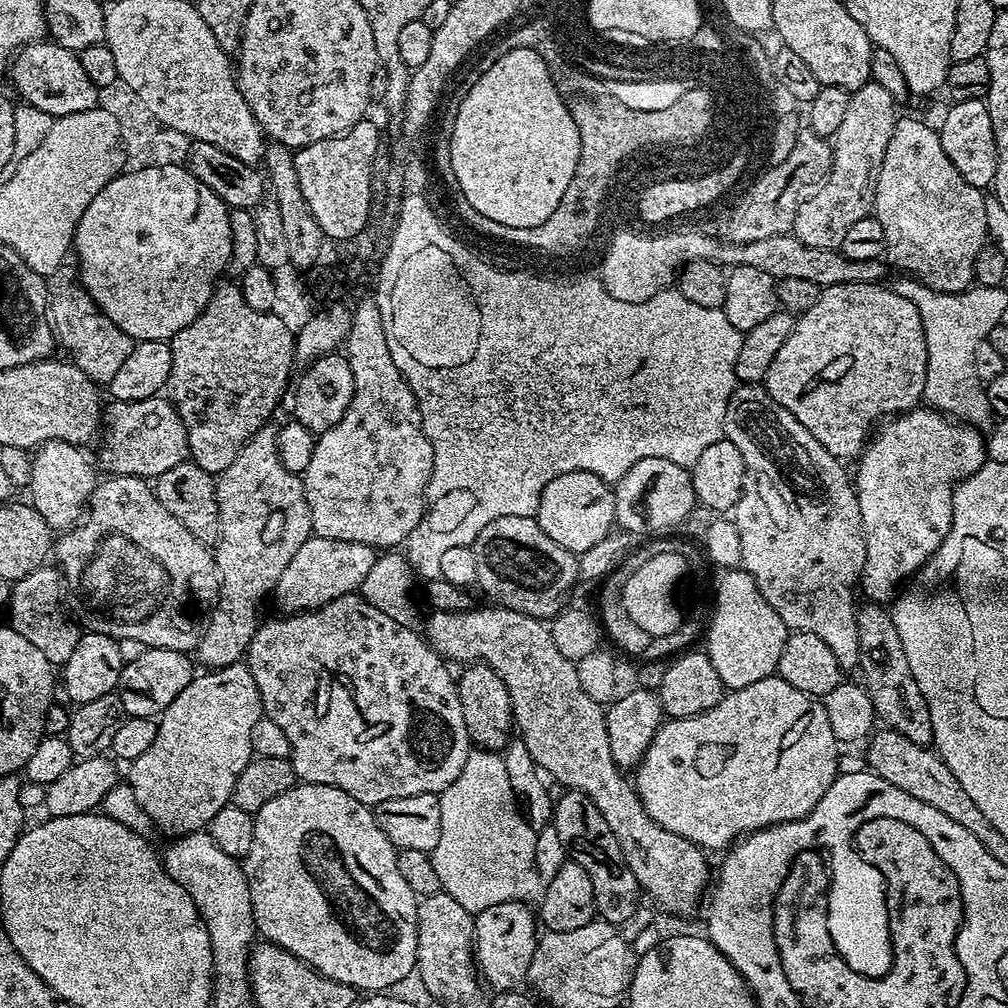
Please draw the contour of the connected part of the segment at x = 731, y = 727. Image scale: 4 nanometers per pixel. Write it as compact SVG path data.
M773 674L745 688L731 689L718 706L702 714L685 720L665 719L635 769L634 787L658 826L705 850L724 850L745 834L808 816L836 780L839 747L823 703Z

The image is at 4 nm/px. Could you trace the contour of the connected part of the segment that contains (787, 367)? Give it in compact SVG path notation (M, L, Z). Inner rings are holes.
M880 282L839 284L823 289L814 306L795 317L792 332L786 342L782 342L778 354L774 354L774 362L770 362L762 386L770 398L790 410L830 454L837 458L856 458L877 422L911 412L921 403L927 377L928 347L916 303Z

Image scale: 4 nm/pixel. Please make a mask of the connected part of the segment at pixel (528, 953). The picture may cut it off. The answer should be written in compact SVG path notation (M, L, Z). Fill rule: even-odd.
M519 900L498 902L486 910L475 913L475 947L474 959L478 965L479 975L496 991L503 994L525 983L525 976L534 957L538 939L538 920L527 903Z

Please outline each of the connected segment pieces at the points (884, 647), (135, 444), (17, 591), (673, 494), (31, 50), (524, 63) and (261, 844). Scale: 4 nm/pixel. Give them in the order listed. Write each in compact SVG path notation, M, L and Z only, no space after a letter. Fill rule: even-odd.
M864 602L856 613L858 622L858 642L860 643L860 667L864 689L874 702L877 717L889 729L905 735L906 738L920 745L932 744L932 723L930 706L914 682L910 671L910 662L906 662L906 650L902 650L902 638L898 638L898 626L894 626L891 611L880 602Z
M163 395L151 396L138 402L109 403L102 416L102 436L104 432L104 449L100 452L99 467L105 468L105 473L113 476L138 476L141 478L155 478L166 474L173 466L185 463L188 456L188 439L182 418L176 413L171 400Z
M48 567L35 568L30 574L26 574L26 578L11 585L6 603L9 616L7 619L11 628L22 634L22 638L32 643L41 654L46 654L46 658L53 666L63 666L70 658L70 654L74 654L74 646L80 644L82 632L77 621L60 609L60 572L56 568Z
M642 458L642 462L634 462L620 480L615 481L614 506L616 507L616 524L633 537L648 536L651 532L664 532L667 528L679 529L687 515L698 504L692 485L692 474L689 469L678 466L666 458Z
M55 42L25 44L10 61L10 77L23 103L45 111L53 118L78 114L93 102L96 85L82 70L77 53Z
M515 48L502 54L502 58L470 86L470 94L462 98L450 138L450 163L457 186L478 214L486 218L496 216L496 220L504 220L504 224L539 226L566 194L566 178L572 176L574 143L578 139L577 117L573 109L562 102L546 62L534 50Z
M297 782L290 790L270 798L266 806L262 806L255 812L252 821L254 822L254 842L250 842L250 850L242 858L242 867L252 895L252 917L256 923L256 931L267 943L284 948L300 960L305 960L316 972L329 976L332 980L348 984L353 990L359 990L364 994L383 993L391 989L388 988L391 984L406 979L410 974L413 975L417 967L416 908L418 897L414 894L414 890L410 890L410 885L405 882L401 872L398 871L398 858L396 857L398 850L390 842L390 838L386 838L382 826L378 826L376 813L369 805L360 804L350 794L334 786Z

